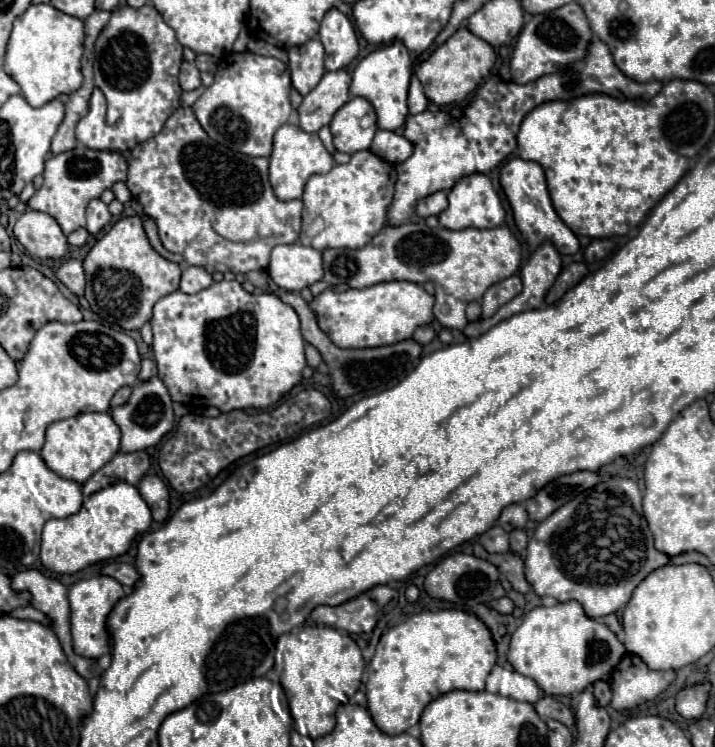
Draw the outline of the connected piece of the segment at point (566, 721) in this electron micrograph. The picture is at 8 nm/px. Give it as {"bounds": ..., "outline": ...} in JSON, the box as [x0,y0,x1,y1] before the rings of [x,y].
{"bounds":[535,697,575,729],"outline":[[[543,697],[535,703],[535,711],[543,717],[543,719],[555,719],[555,721],[561,721],[563,725],[567,725],[569,729],[573,729],[575,721],[573,721],[573,713],[567,705],[559,703],[555,697]]]}

